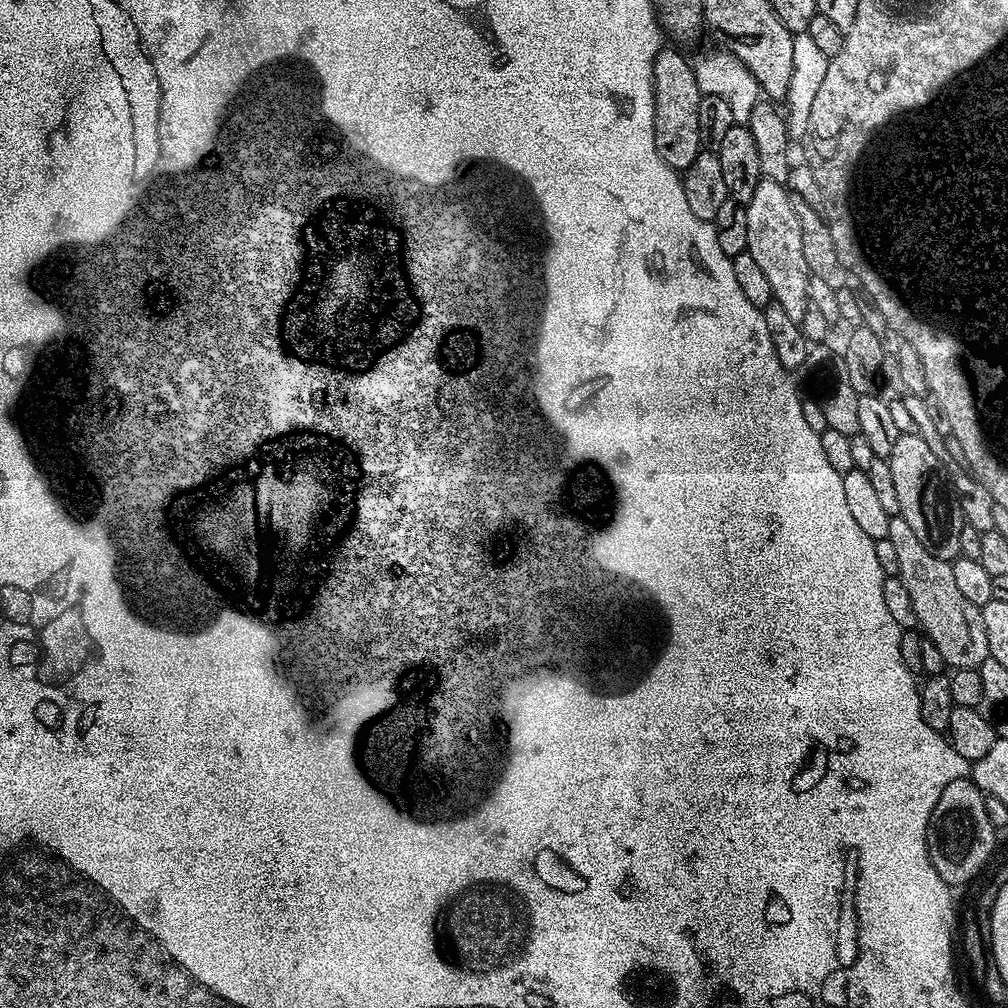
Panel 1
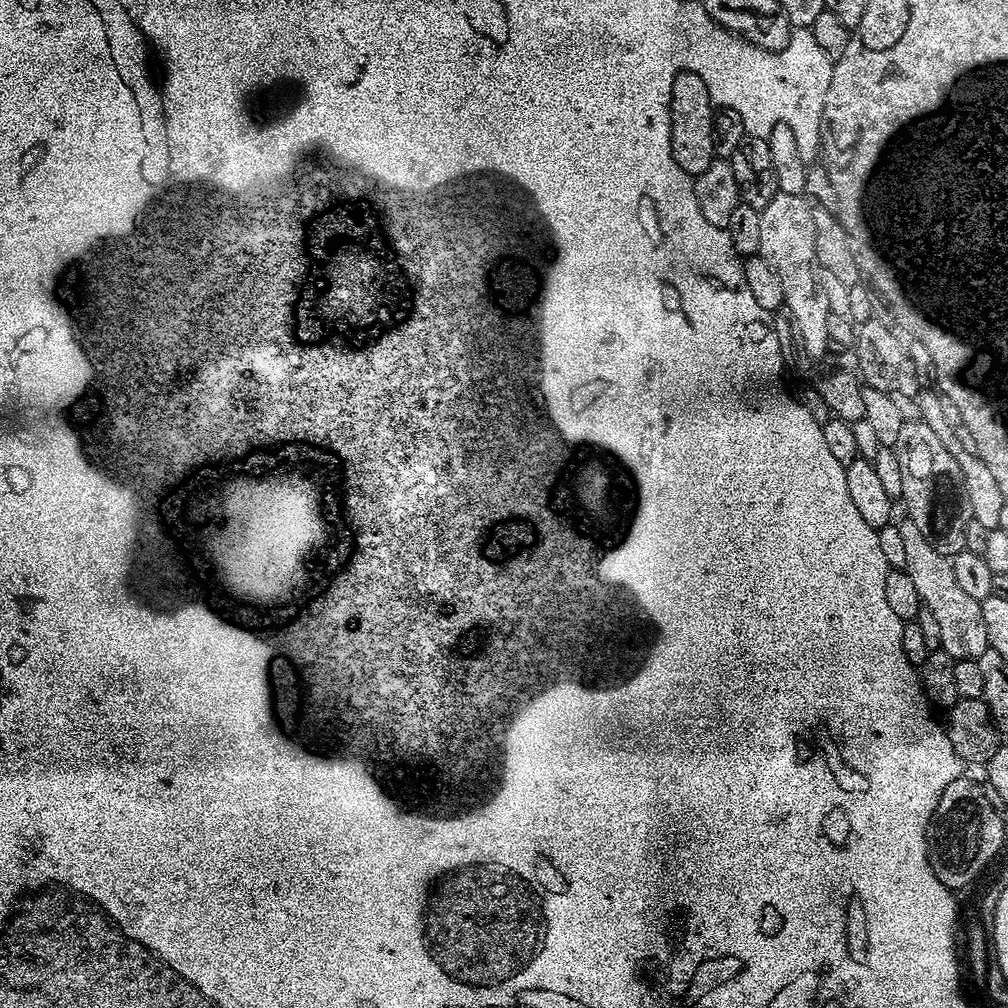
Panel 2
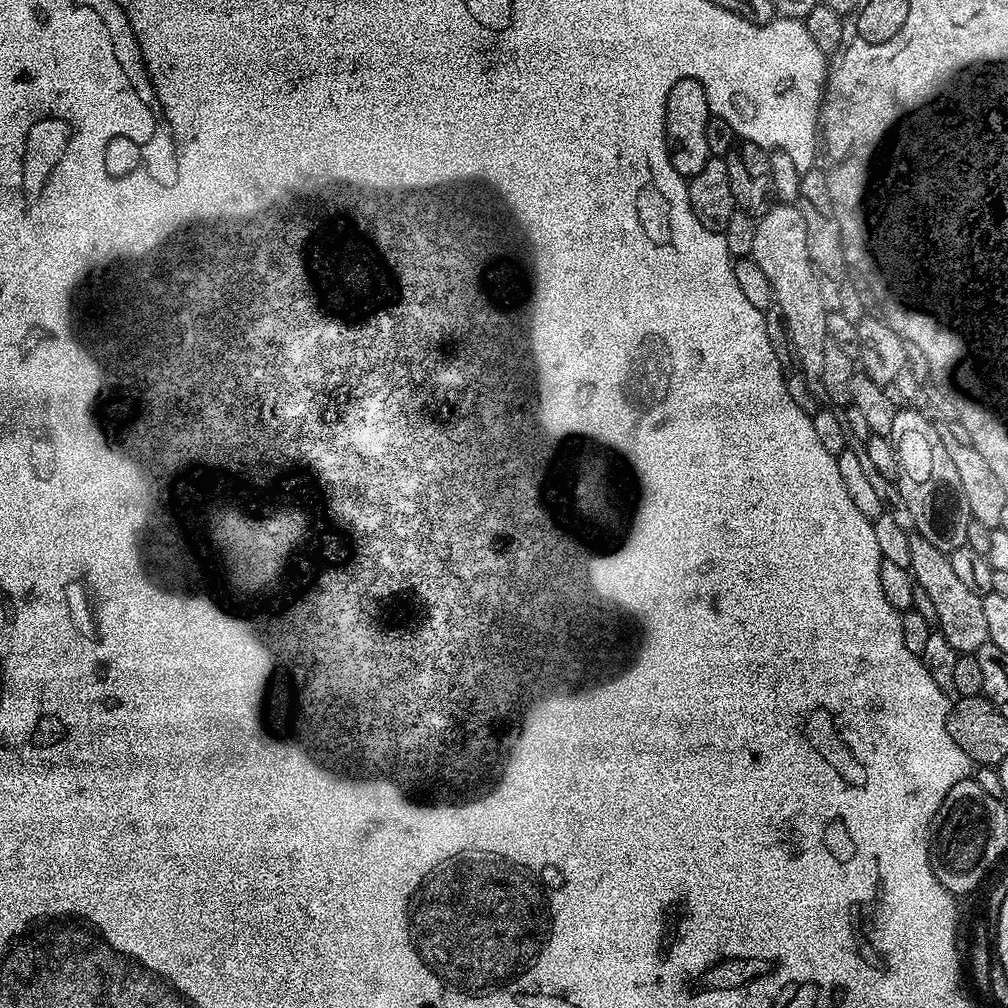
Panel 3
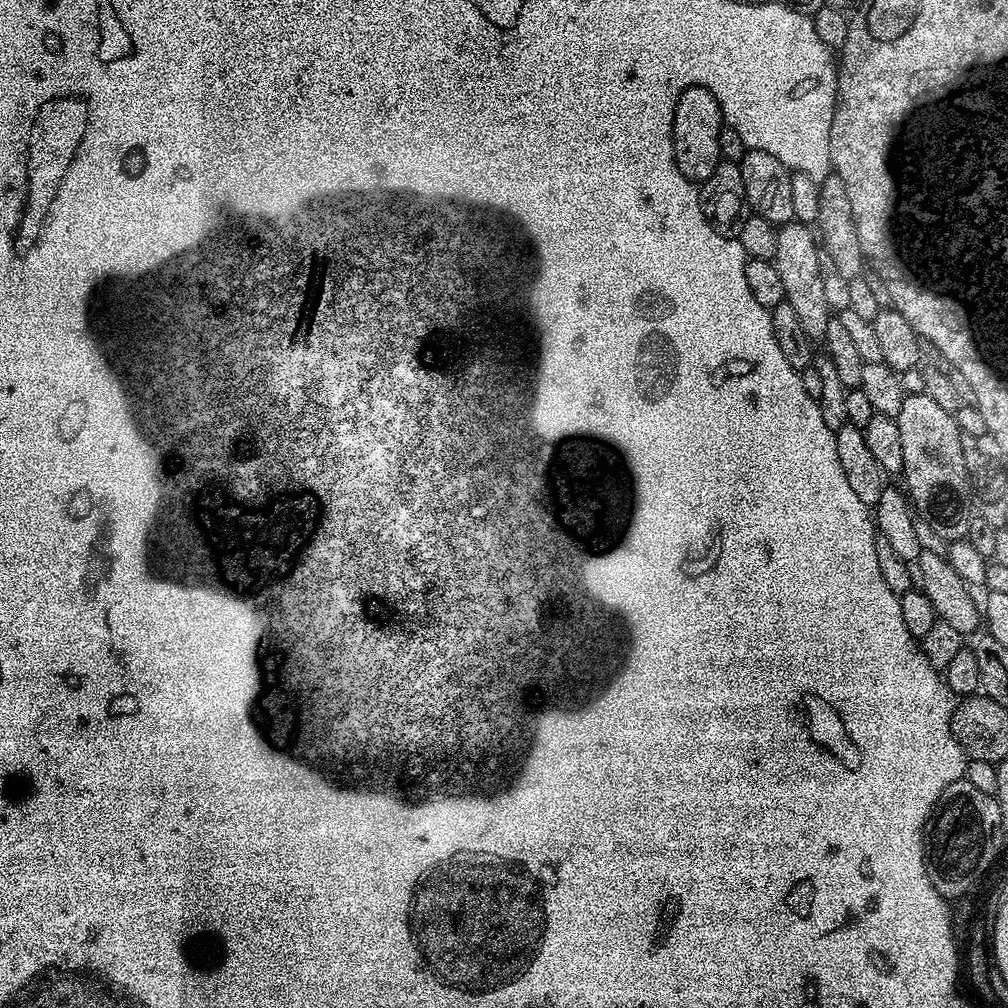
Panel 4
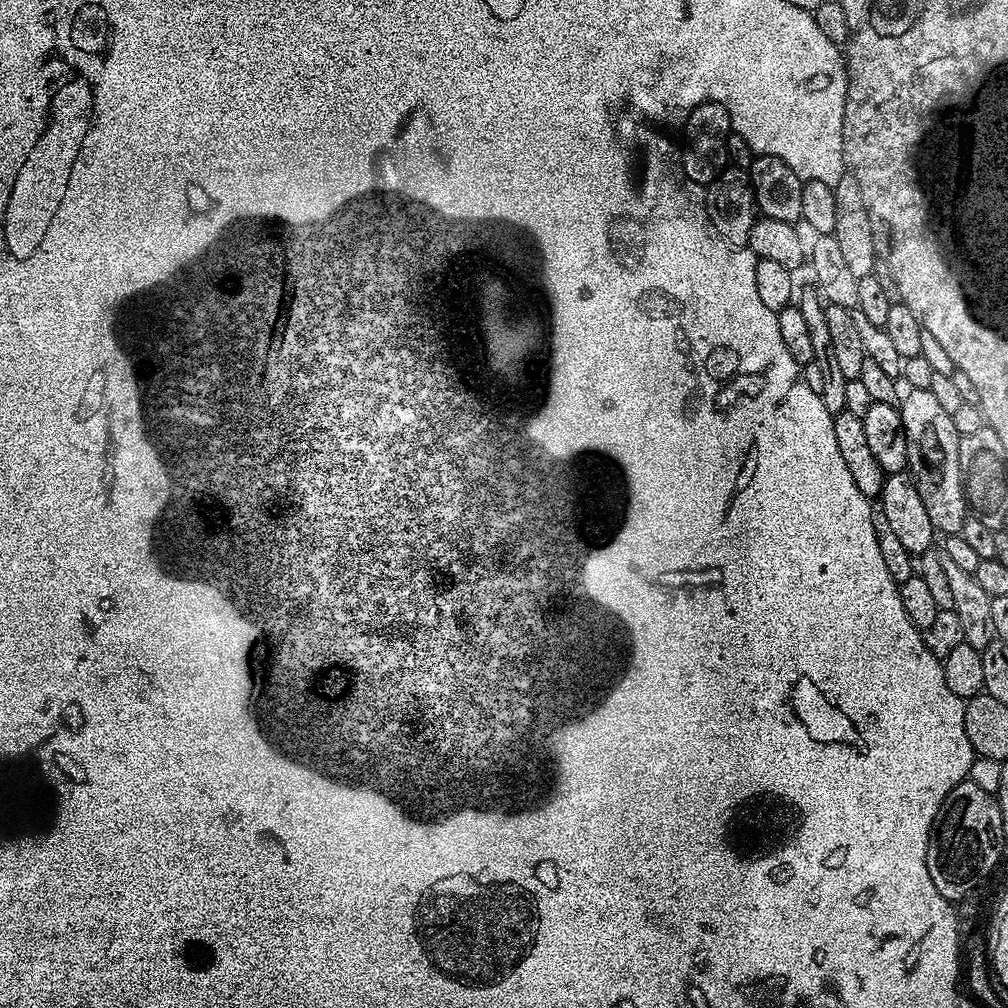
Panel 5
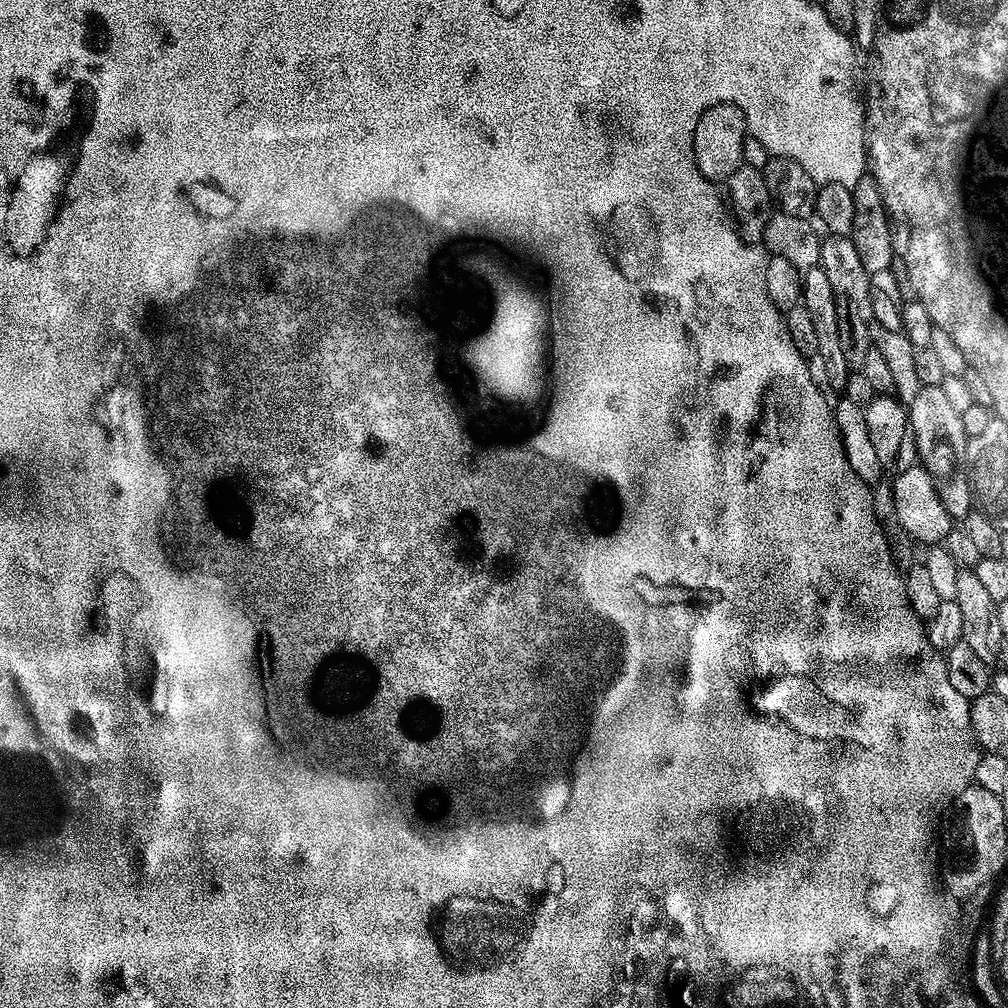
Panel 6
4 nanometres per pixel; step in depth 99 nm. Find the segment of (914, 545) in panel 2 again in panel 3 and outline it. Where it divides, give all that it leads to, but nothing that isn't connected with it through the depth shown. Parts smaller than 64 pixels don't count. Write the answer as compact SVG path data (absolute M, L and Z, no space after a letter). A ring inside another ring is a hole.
M918 534L910 535L909 544L910 573L913 581L918 585L919 591L921 593L924 591L925 598L932 603L933 613L931 612L931 615L938 625L938 631L946 638L946 642L950 642L950 646L954 646L956 653L976 653L983 644L988 643L981 593L969 590L954 575L954 566L949 553L938 550L938 546L930 546L930 542L926 542L926 538L922 538Z

